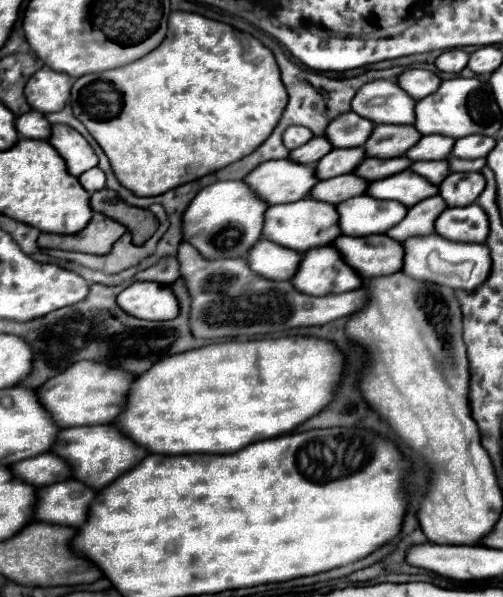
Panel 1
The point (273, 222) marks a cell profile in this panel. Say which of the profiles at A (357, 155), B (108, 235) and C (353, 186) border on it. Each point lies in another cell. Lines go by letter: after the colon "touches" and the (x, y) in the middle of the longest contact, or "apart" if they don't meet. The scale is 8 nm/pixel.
A: apart
B: apart
C: touches (322, 201)

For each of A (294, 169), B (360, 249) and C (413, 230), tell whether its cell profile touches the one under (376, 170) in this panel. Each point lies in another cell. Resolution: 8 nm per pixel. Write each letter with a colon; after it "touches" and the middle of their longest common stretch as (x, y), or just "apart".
A: apart
B: apart
C: apart

